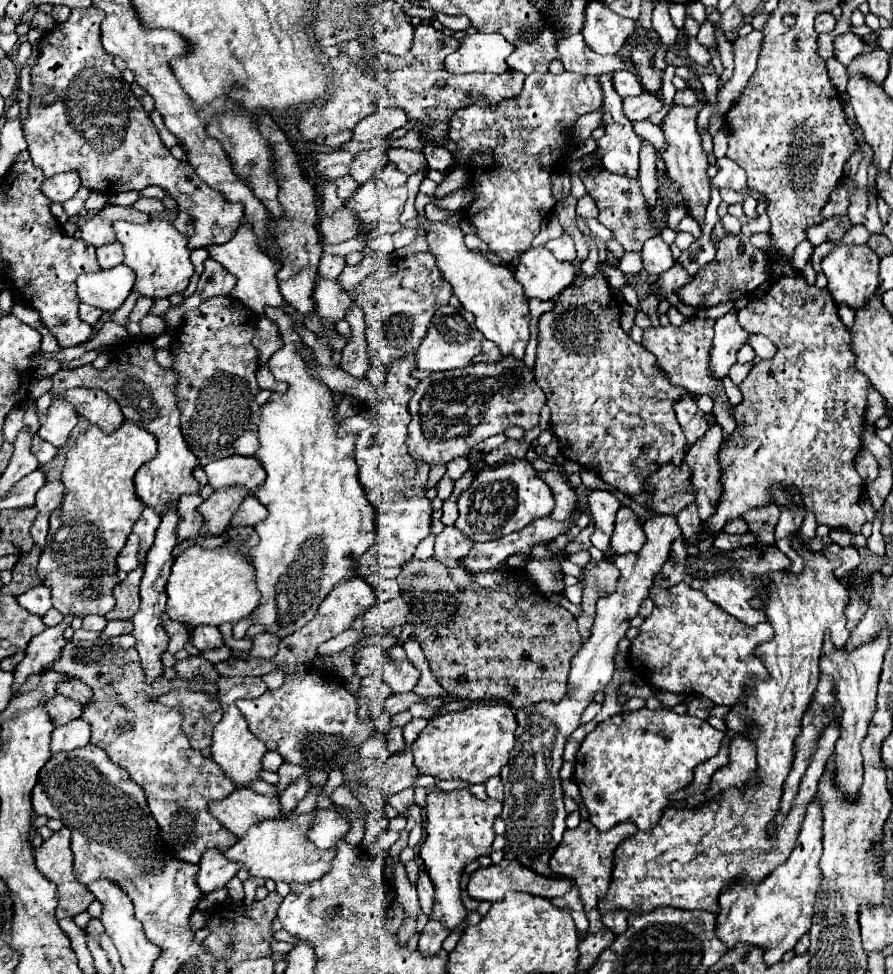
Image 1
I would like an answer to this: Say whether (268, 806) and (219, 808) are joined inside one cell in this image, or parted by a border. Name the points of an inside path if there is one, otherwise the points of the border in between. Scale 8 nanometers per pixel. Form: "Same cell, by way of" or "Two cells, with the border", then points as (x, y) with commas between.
Same cell, by way of (238, 806)

